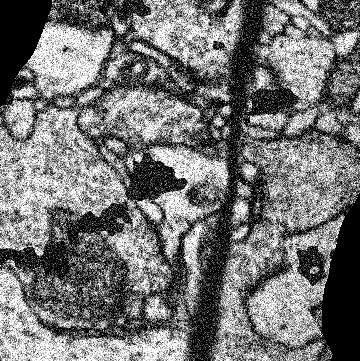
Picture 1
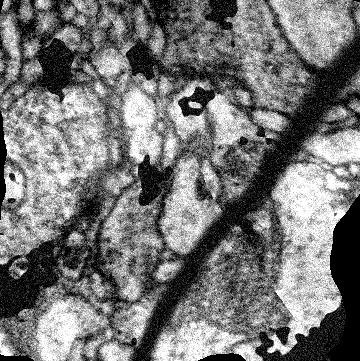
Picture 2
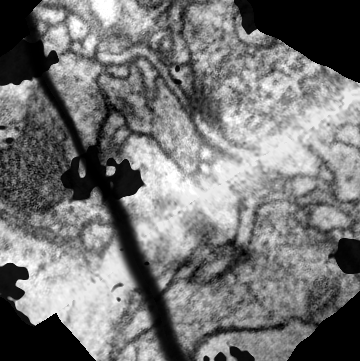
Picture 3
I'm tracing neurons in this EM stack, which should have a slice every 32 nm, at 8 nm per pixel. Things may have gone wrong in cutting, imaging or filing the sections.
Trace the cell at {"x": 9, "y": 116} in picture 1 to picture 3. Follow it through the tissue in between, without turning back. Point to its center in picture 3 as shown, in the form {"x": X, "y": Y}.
{"x": 56, "y": 40}

